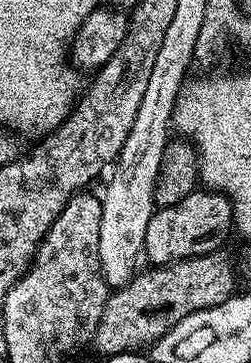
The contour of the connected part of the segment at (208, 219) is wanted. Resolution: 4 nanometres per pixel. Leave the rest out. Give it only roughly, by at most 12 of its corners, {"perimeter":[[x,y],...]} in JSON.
{"perimeter":[[196,190],[154,212],[143,256],[151,266],[220,251],[231,204]]}

